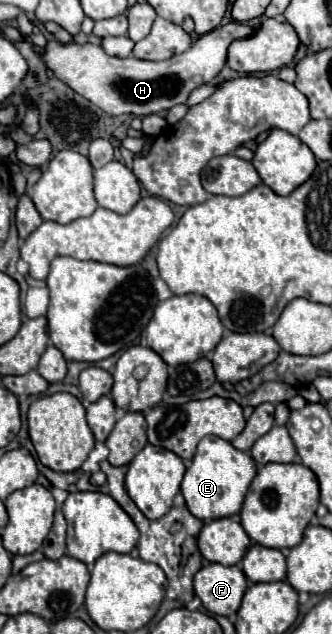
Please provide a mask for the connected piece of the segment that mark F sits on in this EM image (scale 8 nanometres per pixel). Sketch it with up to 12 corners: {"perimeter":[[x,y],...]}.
{"perimeter":[[210,563],[194,575],[206,611],[232,617],[246,577],[232,565]]}

